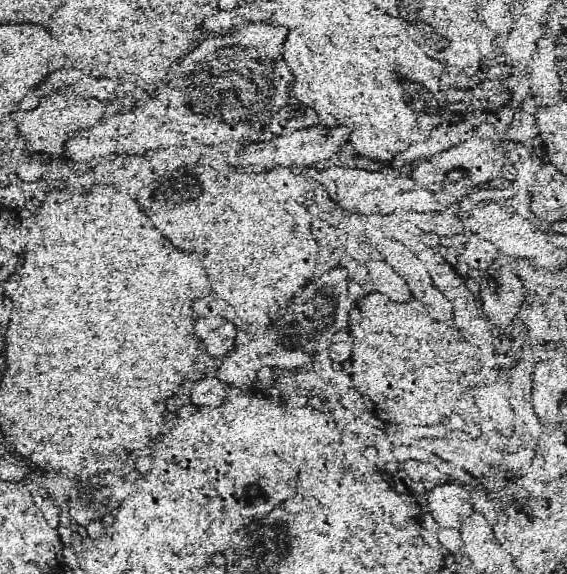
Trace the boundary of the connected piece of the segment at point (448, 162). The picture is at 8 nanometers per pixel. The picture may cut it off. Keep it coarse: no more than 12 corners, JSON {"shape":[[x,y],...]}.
{"shape":[[469,138],[423,158],[411,180],[445,200],[497,176],[497,140]]}

